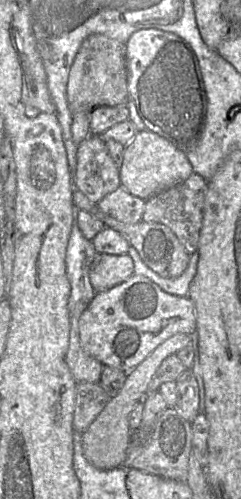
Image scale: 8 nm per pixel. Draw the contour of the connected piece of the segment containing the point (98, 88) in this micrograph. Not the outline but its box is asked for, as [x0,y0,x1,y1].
[66,34,130,115]

